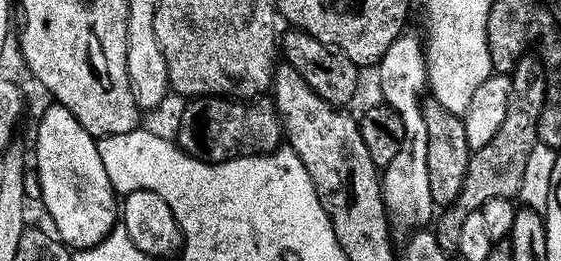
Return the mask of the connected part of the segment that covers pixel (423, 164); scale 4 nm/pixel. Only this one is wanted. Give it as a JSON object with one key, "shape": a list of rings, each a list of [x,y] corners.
{"shape":[[[402,32],[375,67],[381,94],[385,97],[382,98],[384,105],[395,108],[403,120],[403,144],[395,160],[391,160],[380,175],[381,197],[396,225],[398,222],[401,226],[425,228],[435,214],[431,180],[427,176],[427,120],[423,120],[423,98],[417,95],[427,90],[427,63],[422,39],[409,33]]]}

